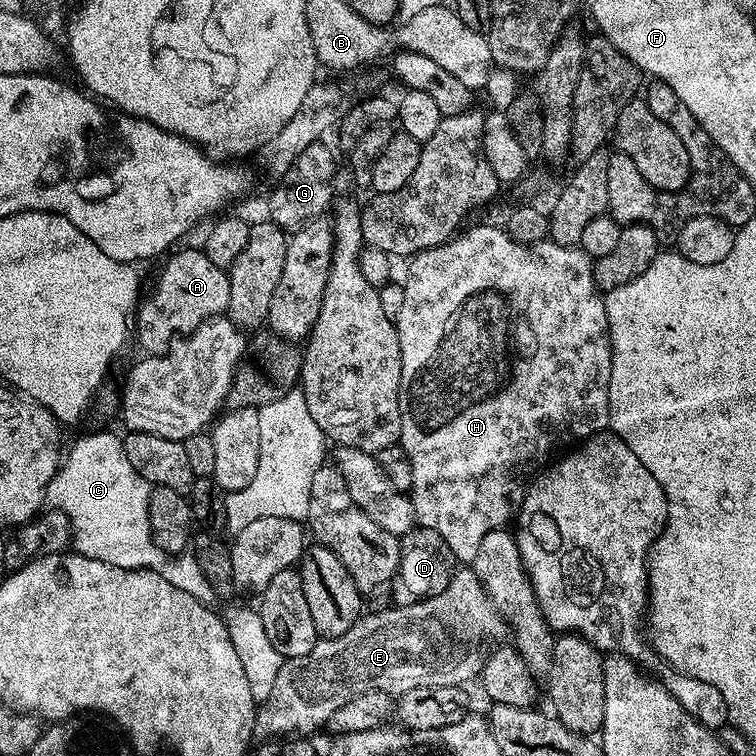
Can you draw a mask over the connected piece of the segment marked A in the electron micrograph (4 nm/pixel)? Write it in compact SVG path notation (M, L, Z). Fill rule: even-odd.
M199 247L184 248L171 256L163 261L164 269L160 272L156 292L143 297L134 318L135 339L136 336L140 339L141 346L145 348L143 351L150 356L163 356L173 338L188 336L213 316L227 313L230 302L227 271L214 266L203 250Z

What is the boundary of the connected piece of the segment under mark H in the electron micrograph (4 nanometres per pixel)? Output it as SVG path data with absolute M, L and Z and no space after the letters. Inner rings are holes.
M480 224L477 228L470 229L469 232L461 231L453 236L451 240L447 240L446 243L427 248L425 252L418 252L407 261L408 277L403 277L402 280L404 285L402 314L398 314L394 318L396 333L398 334L398 346L400 347L400 361L402 362L402 370L400 371L400 438L398 443L406 450L406 454L410 458L410 467L414 470L414 482L412 483L410 499L416 511L417 525L442 534L442 538L446 538L446 546L450 546L450 550L461 565L471 565L472 559L478 554L478 546L482 542L482 538L486 538L486 534L490 534L490 530L505 527L509 523L507 520L510 519L509 521L511 521L519 513L524 504L524 493L529 487L530 481L549 463L550 457L548 455L559 444L573 443L572 445L575 445L577 442L583 442L588 437L595 436L596 433L605 431L609 427L608 387L610 386L610 370L612 369L612 343L608 337L608 319L606 318L604 296L601 289L596 287L596 279L592 269L593 263L593 257L585 254L578 246L553 244L551 239L543 240L541 244L519 244L514 242L514 238L508 236L503 227L495 228L492 224Z

